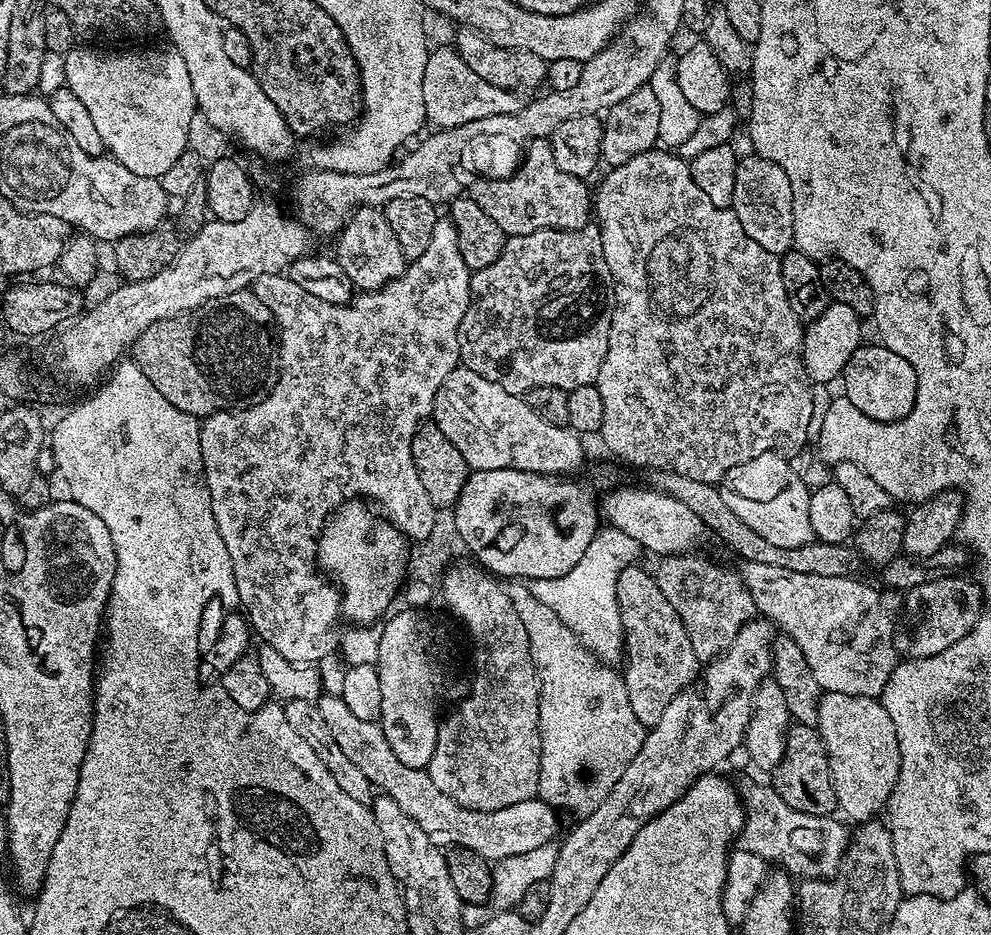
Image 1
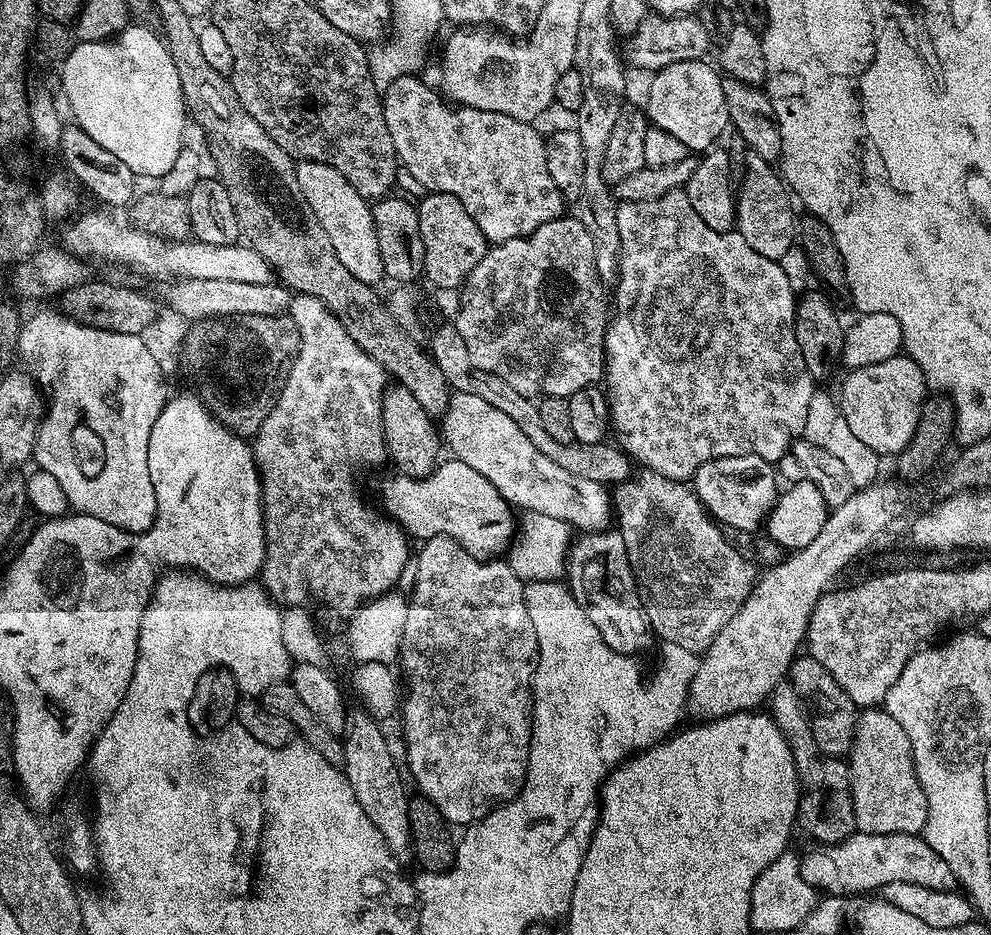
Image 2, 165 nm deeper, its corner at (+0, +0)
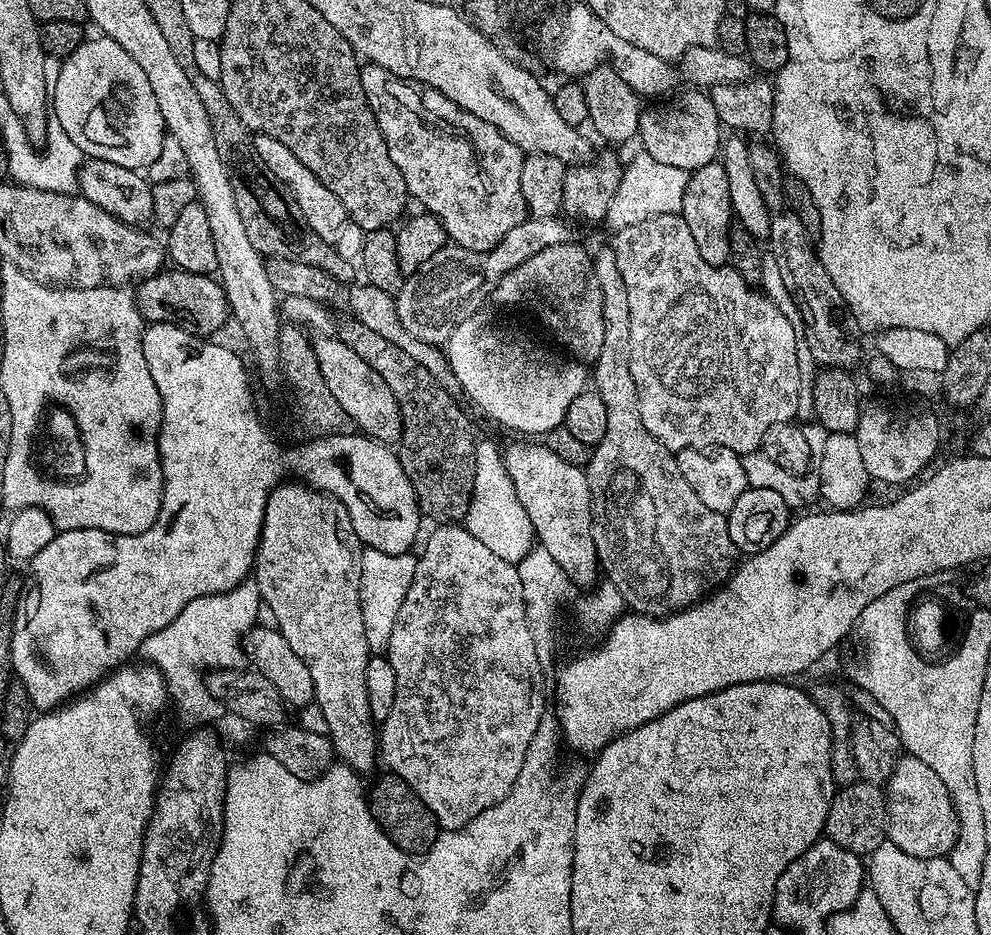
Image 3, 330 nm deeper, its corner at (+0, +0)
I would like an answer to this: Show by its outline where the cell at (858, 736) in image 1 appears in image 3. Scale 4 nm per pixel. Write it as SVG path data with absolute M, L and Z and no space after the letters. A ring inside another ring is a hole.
M901 755L886 785L888 801L887 843L914 854L914 858L944 858L952 851L958 838L958 818L950 790L942 778L917 756Z

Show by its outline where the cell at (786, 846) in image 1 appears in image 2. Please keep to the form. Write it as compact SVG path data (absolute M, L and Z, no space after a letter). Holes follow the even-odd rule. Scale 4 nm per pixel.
M859 830L841 844L812 846L808 853L800 856L800 873L813 888L825 888L836 898L872 892L875 888L882 890L894 882L910 882L939 892L951 892L958 884L954 869L917 835L883 836Z

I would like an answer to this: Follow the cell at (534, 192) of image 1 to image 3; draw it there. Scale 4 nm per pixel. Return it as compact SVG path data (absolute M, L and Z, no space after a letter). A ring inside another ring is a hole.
M368 64L367 66L361 67L361 80L366 92L368 104L375 112L378 126L385 136L390 157L392 157L394 165L398 166L398 170L402 172L402 177L405 178L409 197L415 202L417 200L424 207L421 209L425 213L438 217L453 245L465 248L466 250L485 252L494 246L498 246L498 242L502 242L502 238L506 238L506 234L510 234L510 230L514 230L514 226L518 226L524 220L529 219L526 198L522 196L522 166L524 165L526 153L514 141L506 138L503 132L499 132L494 126L490 126L490 122L482 122L482 118L474 118L474 114L462 110L462 106L450 102L450 98L446 98L446 94L434 90L428 84L418 84L414 80L404 80L400 76L390 74L390 70L386 70L377 64Z

